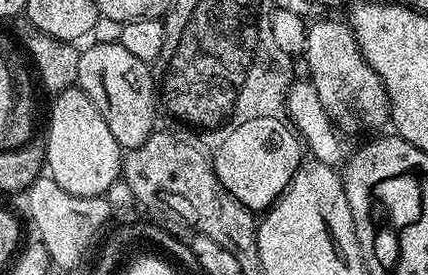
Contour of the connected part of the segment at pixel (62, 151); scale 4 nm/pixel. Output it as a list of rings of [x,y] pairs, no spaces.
[[[77,86],[65,89],[54,97],[51,104],[51,121],[47,124],[46,171],[69,194],[78,196],[101,196],[121,176],[121,149],[109,134],[105,118],[93,106],[93,102]]]

